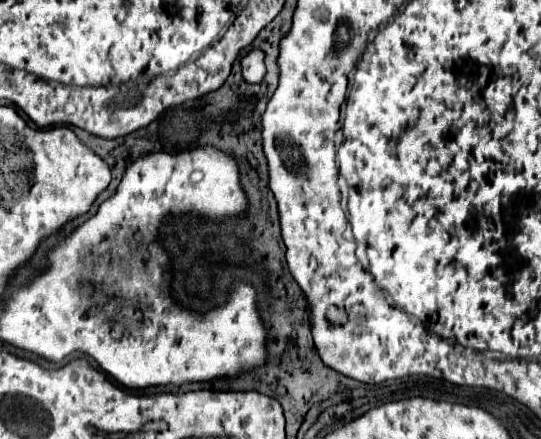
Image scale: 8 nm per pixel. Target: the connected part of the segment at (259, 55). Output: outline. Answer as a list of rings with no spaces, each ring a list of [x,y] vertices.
[[[251,50],[241,58],[241,68],[243,68],[243,80],[249,84],[257,84],[265,76],[265,64],[263,64],[265,54],[261,50]]]

